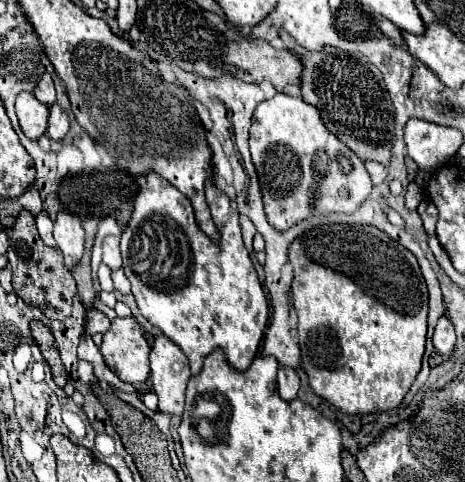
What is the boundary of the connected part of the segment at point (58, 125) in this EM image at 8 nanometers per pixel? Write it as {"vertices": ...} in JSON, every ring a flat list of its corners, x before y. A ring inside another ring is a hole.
{"vertices":[[53,104,51,112,49,112,47,136,51,140,63,140,65,134,67,134,67,130,69,130,69,118,67,118,67,114,63,112,63,108,59,104]]}

